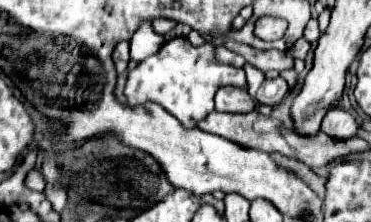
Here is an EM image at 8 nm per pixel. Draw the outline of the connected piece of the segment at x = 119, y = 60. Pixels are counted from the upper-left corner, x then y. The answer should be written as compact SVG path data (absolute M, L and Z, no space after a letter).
M120 42L120 44L114 48L112 58L114 58L114 64L116 64L118 74L124 72L126 66L128 66L128 60L130 60L130 56L128 56L128 42Z

